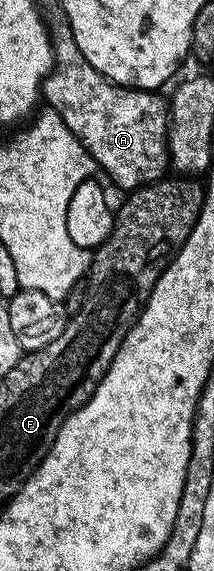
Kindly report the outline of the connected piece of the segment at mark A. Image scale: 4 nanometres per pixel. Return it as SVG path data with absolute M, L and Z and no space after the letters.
M66 20L51 21L51 46L55 49L55 67L43 81L41 97L65 119L69 131L91 152L96 166L104 169L121 188L134 191L152 184L168 172L167 126L169 105L155 91L128 89L97 72L81 55Z

